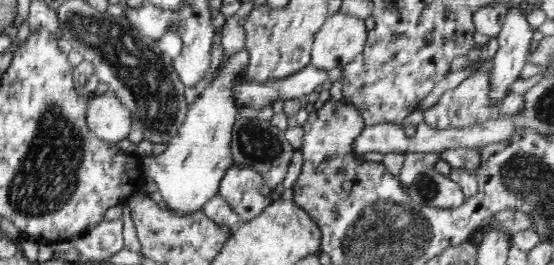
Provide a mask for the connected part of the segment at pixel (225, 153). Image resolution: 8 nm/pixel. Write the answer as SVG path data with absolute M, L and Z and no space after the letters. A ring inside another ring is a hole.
M237 51L227 63L221 75L214 79L207 87L203 89L201 97L193 103L193 107L188 105L185 121L179 128L177 135L168 142L166 150L158 156L145 156L141 158L141 164L145 171L145 179L150 183L155 183L163 199L162 205L167 208L173 208L177 212L192 212L198 208L198 211L204 209L205 203L215 197L219 192L219 181L225 175L225 171L232 165L232 151L230 143L232 138L232 129L236 118L239 116L238 108L235 103L235 87L241 81L242 75L246 73L250 65L249 51Z

